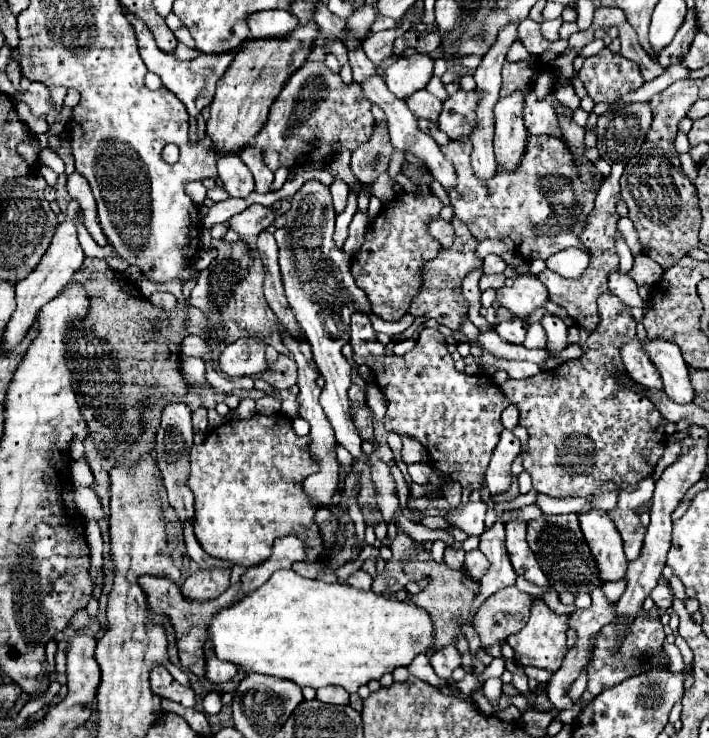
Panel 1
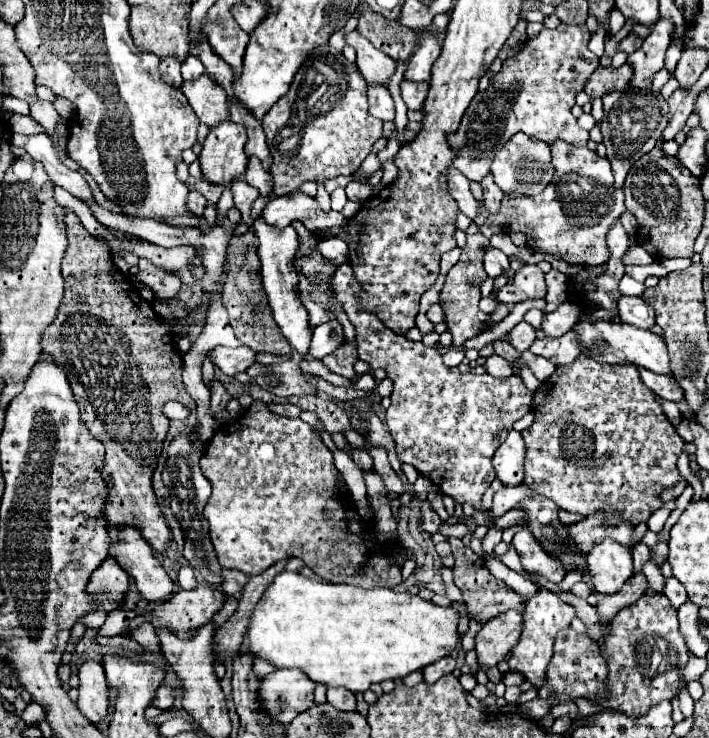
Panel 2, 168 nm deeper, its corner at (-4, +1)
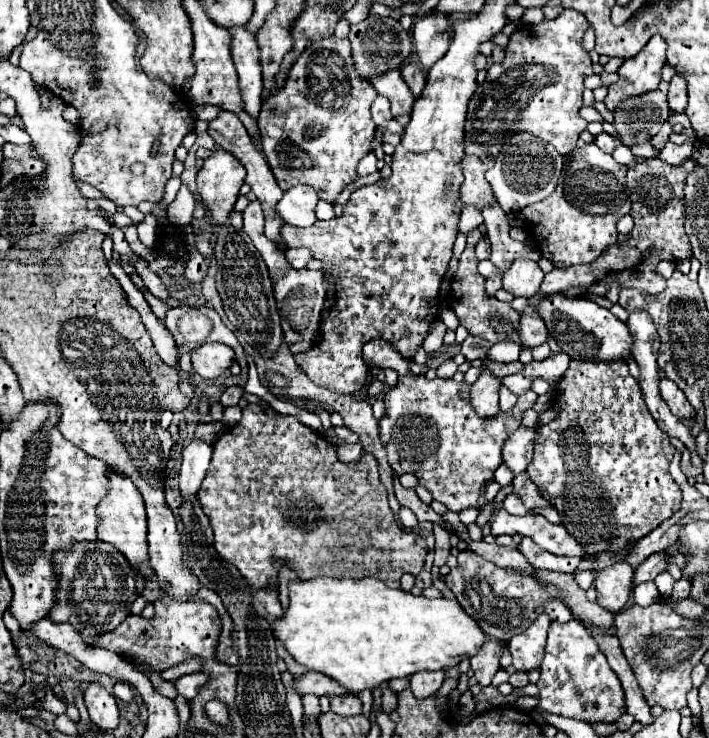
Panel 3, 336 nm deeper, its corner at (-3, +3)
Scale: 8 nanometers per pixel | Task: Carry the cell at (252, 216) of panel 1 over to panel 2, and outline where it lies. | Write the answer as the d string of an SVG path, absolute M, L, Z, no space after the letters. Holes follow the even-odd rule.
M293 192L289 196L275 196L263 208L261 216L269 226L275 228L285 228L293 220L301 220L305 226L313 226L311 230L341 228L347 224L347 218L341 212L331 210L329 214L319 214L315 200L303 192Z

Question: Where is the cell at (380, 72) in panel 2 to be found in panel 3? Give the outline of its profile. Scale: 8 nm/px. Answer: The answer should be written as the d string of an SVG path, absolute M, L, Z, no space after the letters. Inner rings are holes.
M398 70L388 72L386 76L378 76L378 80L372 80L372 86L374 86L374 90L380 96L386 96L390 100L394 116L410 114L412 112L414 94L406 86L406 82L402 80L402 76L400 76Z

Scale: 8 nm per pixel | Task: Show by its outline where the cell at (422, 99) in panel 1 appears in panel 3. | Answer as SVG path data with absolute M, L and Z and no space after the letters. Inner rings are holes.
M406 62L400 66L400 74L402 74L402 80L408 84L408 88L412 90L412 94L418 98L420 92L424 90L424 84L426 84L426 76L422 72L422 66L418 62Z

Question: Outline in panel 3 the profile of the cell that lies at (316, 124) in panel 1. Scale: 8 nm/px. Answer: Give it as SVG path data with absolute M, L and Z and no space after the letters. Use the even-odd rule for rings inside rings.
M328 36L318 44L306 48L306 52L302 52L302 56L292 64L282 92L272 96L272 100L262 106L258 118L262 150L280 188L290 190L298 184L308 184L324 202L334 204L338 200L338 194L358 178L356 166L370 152L376 130L370 118L370 106L376 96L378 94L374 92L372 84L366 80L358 80L358 74L354 72L348 38Z

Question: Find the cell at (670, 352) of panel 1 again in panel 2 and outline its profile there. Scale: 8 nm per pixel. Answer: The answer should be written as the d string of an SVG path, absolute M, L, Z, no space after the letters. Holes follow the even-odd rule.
M579 322L573 326L579 334L579 340L583 344L583 354L595 358L603 364L635 364L643 366L655 374L667 374L671 372L671 360L665 340L659 334L653 334L651 330L641 330L627 324L613 324L613 322Z

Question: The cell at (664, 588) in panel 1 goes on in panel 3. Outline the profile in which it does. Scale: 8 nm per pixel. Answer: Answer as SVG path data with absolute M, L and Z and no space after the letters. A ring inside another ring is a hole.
M682 578L674 584L674 592L672 592L672 598L674 600L684 600L690 596L690 588L692 588L692 582L688 578Z

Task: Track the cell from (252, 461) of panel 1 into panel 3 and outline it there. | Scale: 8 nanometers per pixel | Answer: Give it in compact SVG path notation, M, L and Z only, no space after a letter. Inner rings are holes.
M248 404L242 410L242 420L232 426L230 430L226 430L216 442L214 442L214 454L212 454L212 464L208 468L208 474L202 482L202 488L198 492L200 504L204 514L210 518L212 530L214 530L214 548L216 552L230 564L234 564L240 574L248 580L248 584L252 588L278 588L278 570L282 566L288 566L296 572L298 580L310 580L316 576L334 576L334 578L364 578L364 576L376 576L380 580L384 580L390 588L400 588L400 578L404 572L410 572L414 576L418 576L424 568L426 562L426 554L428 554L428 546L426 540L420 538L418 534L406 532L404 528L400 528L400 524L396 522L390 506L388 506L388 492L384 488L384 484L378 478L378 462L372 454L362 454L358 462L350 462L348 466L344 462L338 460L336 454L336 446L326 442L324 436L316 434L314 430L310 430L308 426L304 426L302 422L298 422L292 416L266 416L258 404Z

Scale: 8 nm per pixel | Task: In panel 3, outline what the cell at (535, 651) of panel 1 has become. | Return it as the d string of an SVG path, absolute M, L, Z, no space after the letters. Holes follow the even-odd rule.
M542 614L528 630L524 630L522 634L514 636L508 642L508 648L512 652L512 666L516 670L528 672L532 668L540 668L548 626L550 626L550 618L548 618L548 614Z

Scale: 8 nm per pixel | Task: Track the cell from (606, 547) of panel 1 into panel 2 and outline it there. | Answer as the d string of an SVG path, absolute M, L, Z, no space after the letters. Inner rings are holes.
M605 538L591 548L591 554L587 554L587 570L597 592L619 592L621 586L633 576L631 550L611 538Z

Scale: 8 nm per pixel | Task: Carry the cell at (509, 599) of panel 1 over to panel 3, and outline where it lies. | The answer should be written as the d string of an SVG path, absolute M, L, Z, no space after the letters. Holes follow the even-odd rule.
M486 640L482 650L474 658L470 658L470 666L472 666L474 678L476 678L476 682L480 686L488 686L492 682L492 676L500 668L500 656L502 656L504 646L506 646L504 642Z

